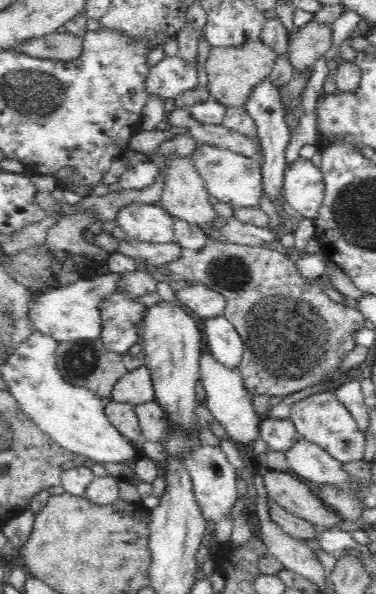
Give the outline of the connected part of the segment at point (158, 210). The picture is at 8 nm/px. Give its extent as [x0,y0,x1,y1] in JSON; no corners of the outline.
[119,205,175,243]

